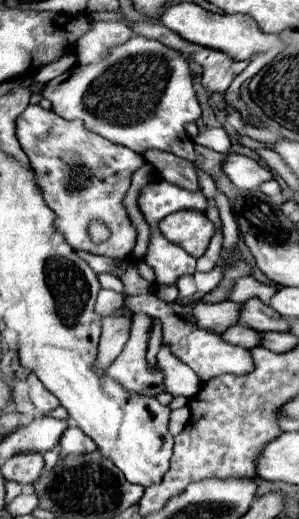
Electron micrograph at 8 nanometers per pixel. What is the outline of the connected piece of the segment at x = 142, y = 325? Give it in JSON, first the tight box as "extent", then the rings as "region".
{"extent":[107,314,165,396],"region":[[[135,314],[131,326],[131,338],[123,352],[107,368],[107,374],[117,380],[129,392],[143,392],[147,396],[157,396],[165,392],[163,372],[159,366],[147,364],[147,342],[149,342],[151,318],[147,314]]]}

